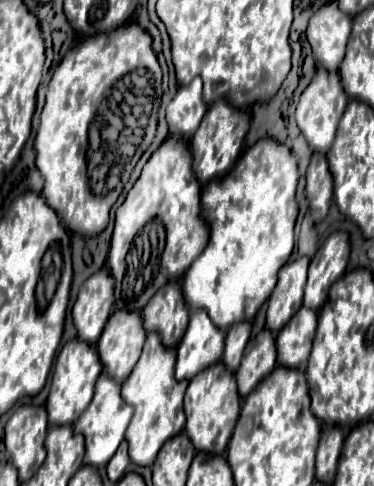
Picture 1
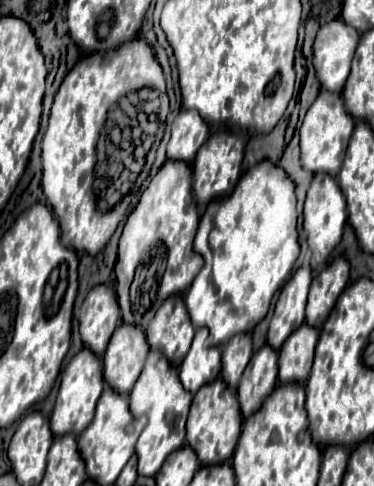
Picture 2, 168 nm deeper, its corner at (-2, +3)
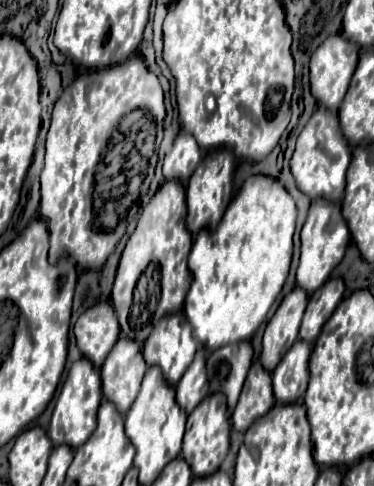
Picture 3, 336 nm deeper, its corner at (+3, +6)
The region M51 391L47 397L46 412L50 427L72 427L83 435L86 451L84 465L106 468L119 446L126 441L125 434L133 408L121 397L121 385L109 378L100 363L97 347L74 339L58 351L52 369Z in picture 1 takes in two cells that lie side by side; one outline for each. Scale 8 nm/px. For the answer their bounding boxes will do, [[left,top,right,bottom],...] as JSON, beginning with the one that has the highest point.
[[46,339,104,427],[72,371,133,470]]

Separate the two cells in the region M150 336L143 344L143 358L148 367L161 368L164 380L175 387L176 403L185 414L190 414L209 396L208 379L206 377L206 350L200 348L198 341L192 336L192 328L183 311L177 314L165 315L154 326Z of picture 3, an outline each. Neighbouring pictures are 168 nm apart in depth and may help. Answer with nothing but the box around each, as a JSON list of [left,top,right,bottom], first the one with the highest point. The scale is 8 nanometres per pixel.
[[143,311,200,387],[176,349,211,414]]

